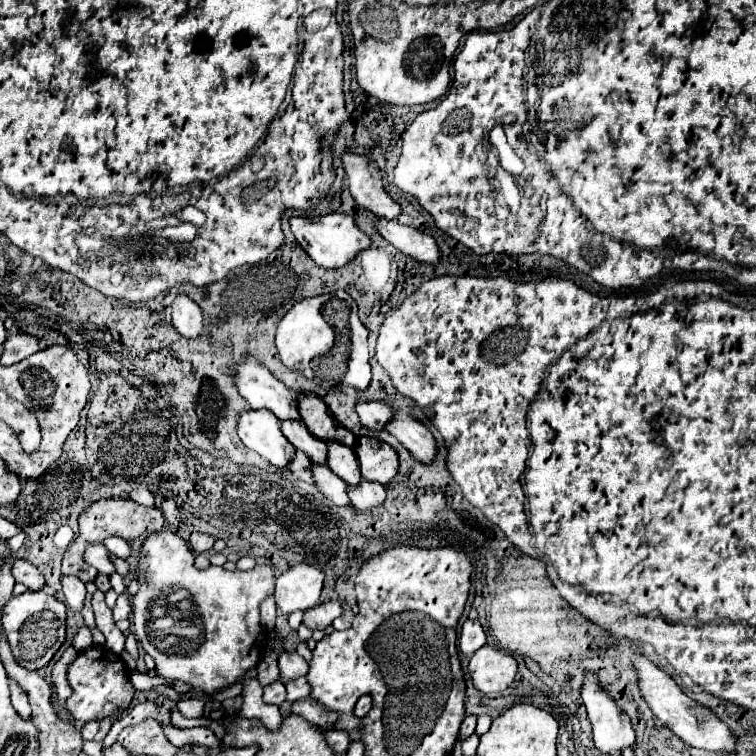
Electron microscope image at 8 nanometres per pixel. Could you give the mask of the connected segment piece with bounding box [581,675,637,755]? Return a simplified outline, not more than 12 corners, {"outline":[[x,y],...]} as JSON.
{"outline":[[585,677],[583,703],[595,747],[621,753],[637,743],[631,719]]}

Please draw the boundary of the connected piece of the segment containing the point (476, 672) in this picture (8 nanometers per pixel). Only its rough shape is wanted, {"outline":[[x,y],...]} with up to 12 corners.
{"outline":[[489,645],[469,659],[483,695],[507,689],[517,661]]}

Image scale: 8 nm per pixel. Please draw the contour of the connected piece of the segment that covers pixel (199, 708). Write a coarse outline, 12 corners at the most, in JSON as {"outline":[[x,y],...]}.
{"outline":[[203,699],[179,701],[179,711],[187,719],[203,717]]}

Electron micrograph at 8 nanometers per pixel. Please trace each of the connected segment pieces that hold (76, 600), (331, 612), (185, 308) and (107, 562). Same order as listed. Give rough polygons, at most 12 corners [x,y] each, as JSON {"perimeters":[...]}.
{"perimeters":[[[73,575],[61,577],[67,607],[83,609],[85,585]],[[339,601],[305,611],[311,631],[329,627],[341,613]],[[185,295],[173,301],[173,327],[187,339],[203,329],[201,307]],[[103,544],[87,547],[84,559],[99,574],[111,575],[115,567]]]}

